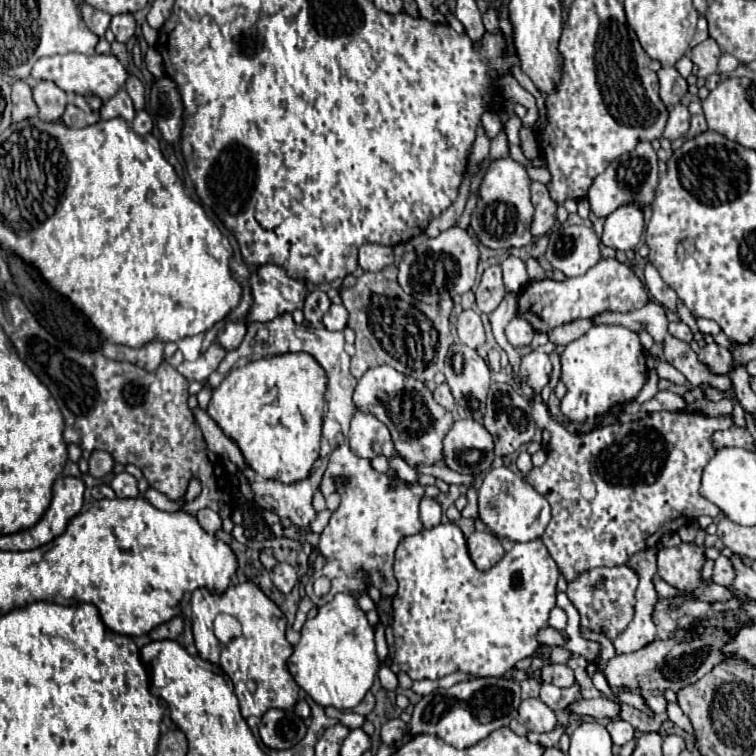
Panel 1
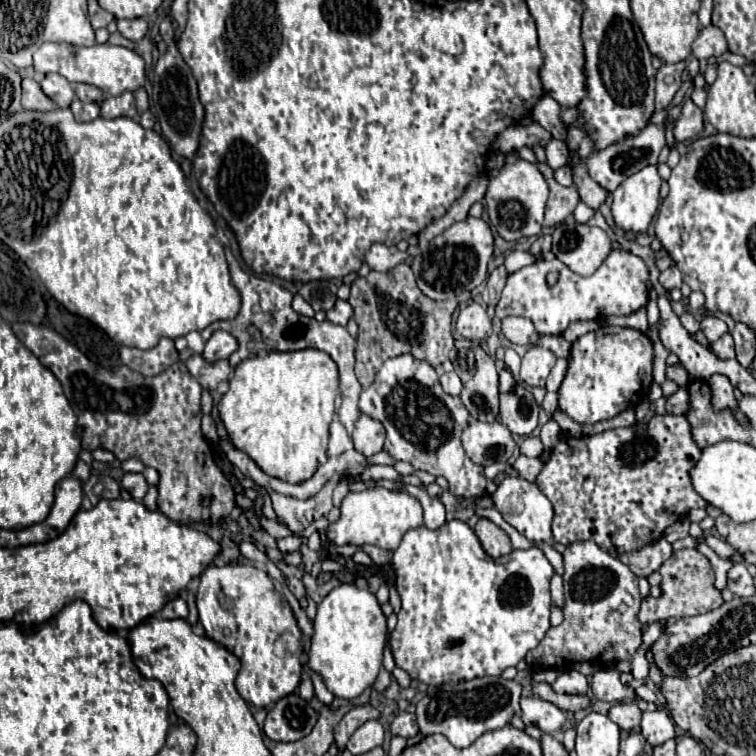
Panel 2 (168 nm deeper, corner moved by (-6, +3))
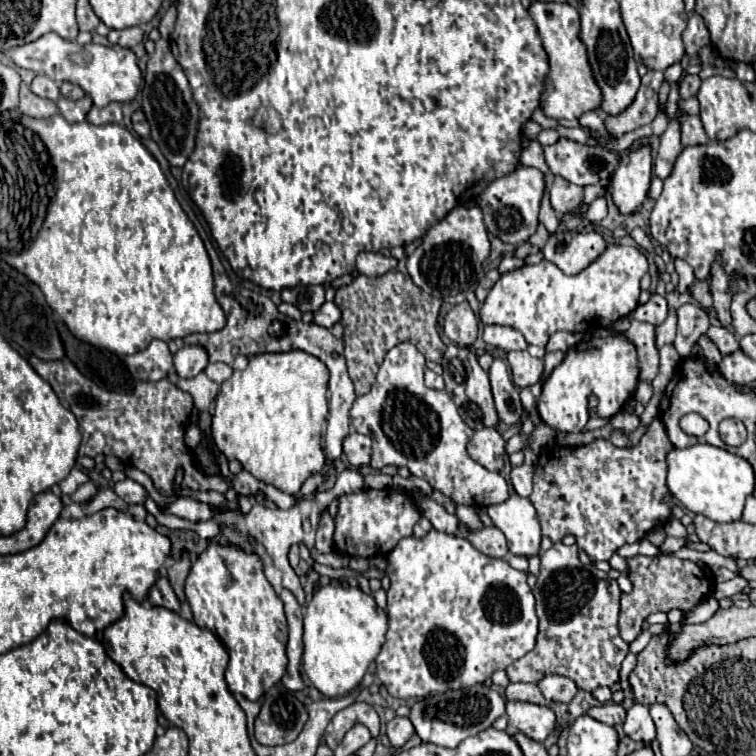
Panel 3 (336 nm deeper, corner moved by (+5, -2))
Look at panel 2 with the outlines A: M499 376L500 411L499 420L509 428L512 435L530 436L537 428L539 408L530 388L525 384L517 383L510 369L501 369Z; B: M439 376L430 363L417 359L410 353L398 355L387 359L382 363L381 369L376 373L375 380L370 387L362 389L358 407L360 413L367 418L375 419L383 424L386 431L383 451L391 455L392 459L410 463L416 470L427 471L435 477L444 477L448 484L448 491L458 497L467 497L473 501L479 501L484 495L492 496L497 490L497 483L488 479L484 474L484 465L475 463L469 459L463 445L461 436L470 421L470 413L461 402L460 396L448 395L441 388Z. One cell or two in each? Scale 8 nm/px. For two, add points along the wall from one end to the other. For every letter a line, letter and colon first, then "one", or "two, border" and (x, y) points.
A: one
B: one

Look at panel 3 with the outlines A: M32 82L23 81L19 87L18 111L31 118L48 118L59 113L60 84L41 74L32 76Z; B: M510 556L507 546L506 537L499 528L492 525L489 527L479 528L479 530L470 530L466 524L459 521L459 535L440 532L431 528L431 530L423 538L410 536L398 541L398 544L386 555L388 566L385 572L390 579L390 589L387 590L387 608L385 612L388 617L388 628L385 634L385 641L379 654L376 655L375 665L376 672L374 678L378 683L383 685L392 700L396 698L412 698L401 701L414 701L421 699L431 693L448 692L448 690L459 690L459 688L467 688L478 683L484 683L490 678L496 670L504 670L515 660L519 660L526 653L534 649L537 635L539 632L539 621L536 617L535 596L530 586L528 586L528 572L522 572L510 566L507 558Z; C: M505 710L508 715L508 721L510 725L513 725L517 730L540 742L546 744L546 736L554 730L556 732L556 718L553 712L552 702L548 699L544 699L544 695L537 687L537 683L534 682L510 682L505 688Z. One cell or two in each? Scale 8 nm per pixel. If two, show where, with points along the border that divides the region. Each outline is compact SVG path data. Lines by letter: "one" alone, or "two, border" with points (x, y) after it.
A: two, border (28, 82), (28, 87), (34, 93), (56, 102)
B: two, border (458, 535), (465, 537), (486, 555), (506, 558)
C: two, border (506, 701), (529, 701), (549, 707)

